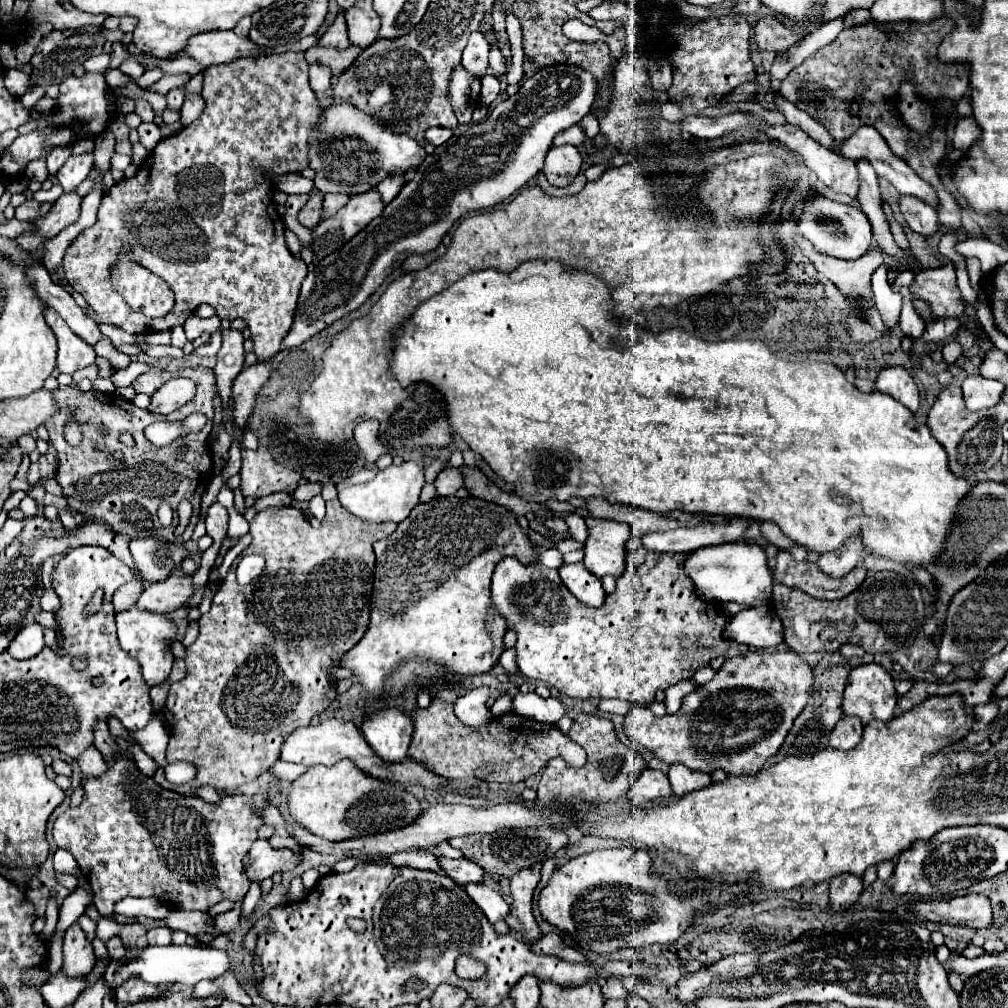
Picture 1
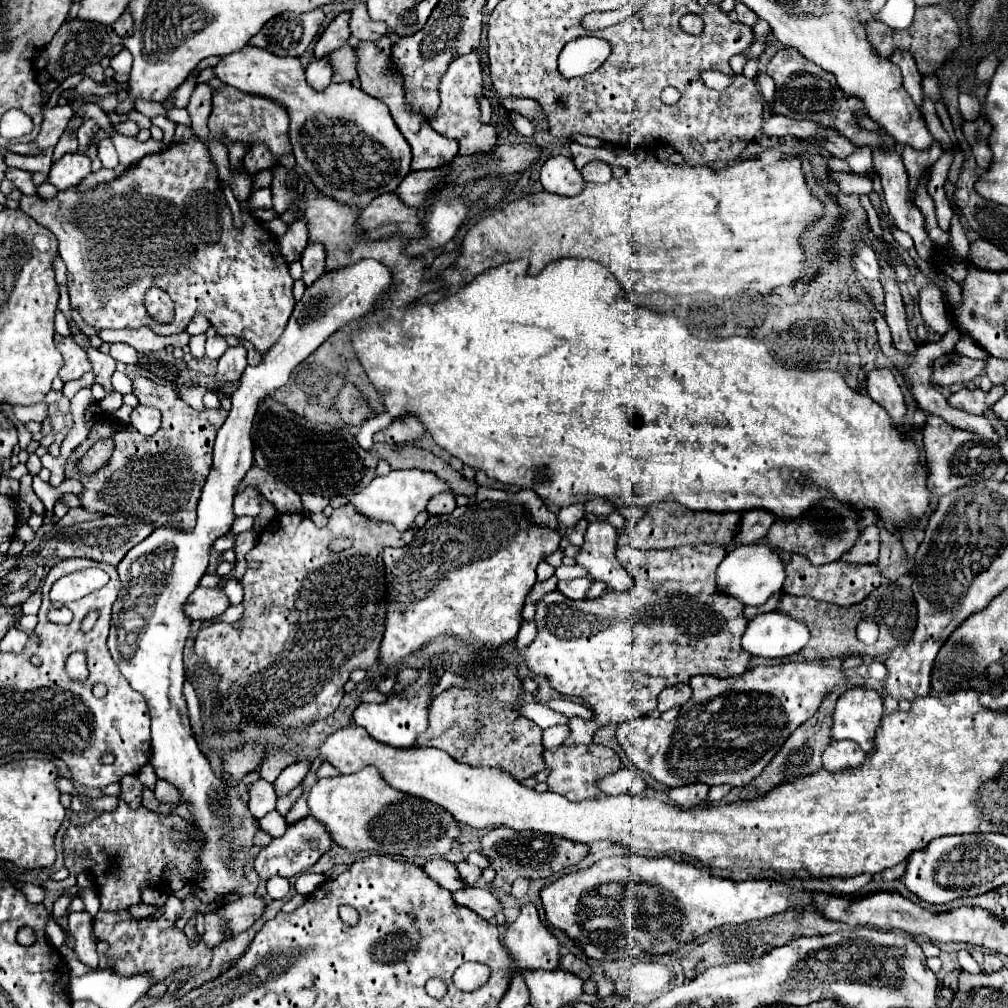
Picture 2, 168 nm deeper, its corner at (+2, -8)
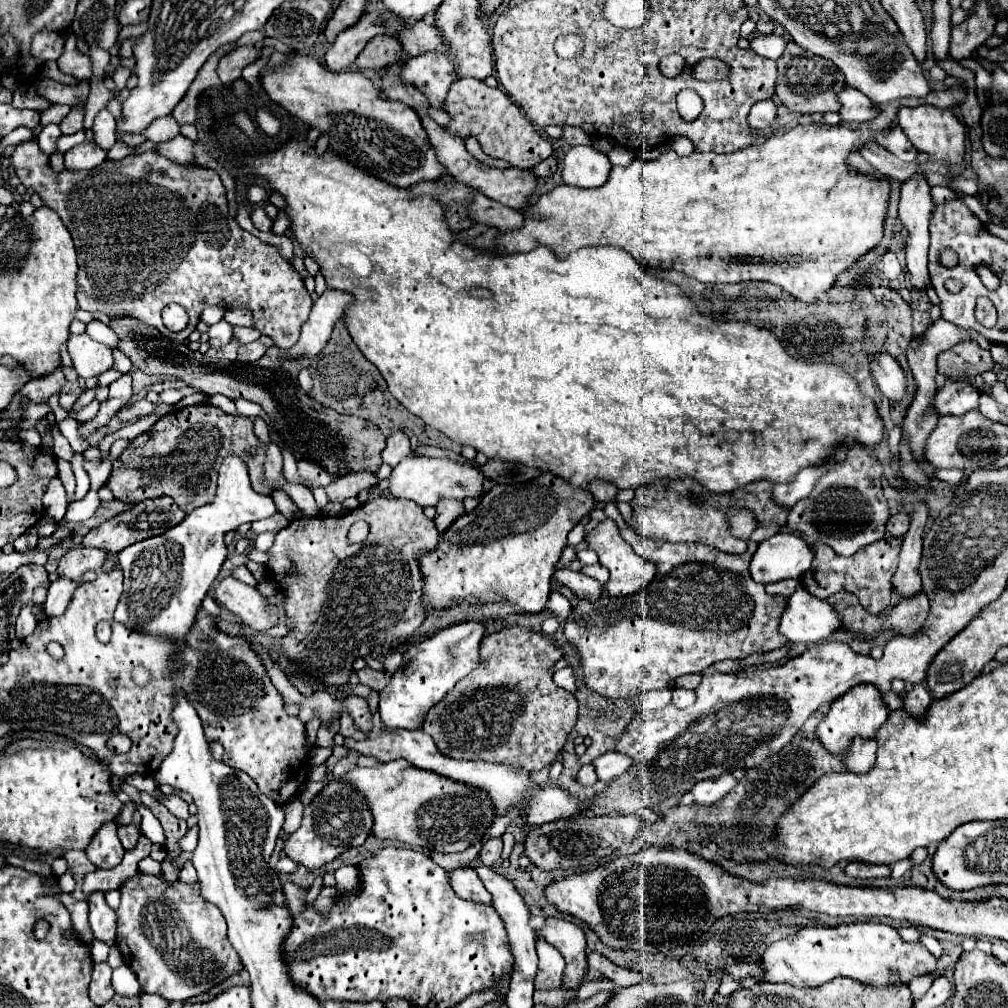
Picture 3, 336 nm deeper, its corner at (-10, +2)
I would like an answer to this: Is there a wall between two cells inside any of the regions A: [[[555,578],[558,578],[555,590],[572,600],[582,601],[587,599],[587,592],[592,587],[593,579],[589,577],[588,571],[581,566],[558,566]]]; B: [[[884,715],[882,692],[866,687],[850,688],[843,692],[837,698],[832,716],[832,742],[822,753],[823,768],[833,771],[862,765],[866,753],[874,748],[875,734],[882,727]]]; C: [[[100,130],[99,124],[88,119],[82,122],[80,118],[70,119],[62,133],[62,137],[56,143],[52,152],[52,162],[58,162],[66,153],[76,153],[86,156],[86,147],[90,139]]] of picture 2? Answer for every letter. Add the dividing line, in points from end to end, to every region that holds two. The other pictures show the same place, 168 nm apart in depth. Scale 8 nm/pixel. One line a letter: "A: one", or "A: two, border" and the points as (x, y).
A: two, border (588, 577), (579, 576), (559, 581)
B: two, border (833, 739), (852, 739), (865, 753)
C: two, border (83, 122), (75, 131), (77, 151)

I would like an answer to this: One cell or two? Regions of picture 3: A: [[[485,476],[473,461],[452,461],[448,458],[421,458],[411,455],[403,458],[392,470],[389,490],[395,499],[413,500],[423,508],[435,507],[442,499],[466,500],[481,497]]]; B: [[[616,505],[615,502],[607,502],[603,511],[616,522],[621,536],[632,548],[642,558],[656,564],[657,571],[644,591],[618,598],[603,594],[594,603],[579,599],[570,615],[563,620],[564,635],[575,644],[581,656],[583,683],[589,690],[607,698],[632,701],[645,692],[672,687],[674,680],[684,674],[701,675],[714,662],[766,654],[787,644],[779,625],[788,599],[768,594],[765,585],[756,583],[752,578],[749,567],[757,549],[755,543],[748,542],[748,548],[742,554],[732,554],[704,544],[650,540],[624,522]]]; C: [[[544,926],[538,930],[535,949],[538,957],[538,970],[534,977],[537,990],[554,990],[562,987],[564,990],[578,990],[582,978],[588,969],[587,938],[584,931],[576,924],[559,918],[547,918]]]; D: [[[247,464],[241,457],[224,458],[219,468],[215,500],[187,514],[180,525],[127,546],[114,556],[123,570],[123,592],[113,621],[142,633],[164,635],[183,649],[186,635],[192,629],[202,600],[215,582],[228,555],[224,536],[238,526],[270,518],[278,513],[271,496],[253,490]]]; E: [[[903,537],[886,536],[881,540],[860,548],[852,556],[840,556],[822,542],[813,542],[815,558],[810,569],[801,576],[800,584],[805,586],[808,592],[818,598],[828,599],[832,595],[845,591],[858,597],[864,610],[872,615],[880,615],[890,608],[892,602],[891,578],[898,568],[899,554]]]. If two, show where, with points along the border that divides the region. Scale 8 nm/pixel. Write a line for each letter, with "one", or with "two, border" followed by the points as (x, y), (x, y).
A: one
B: one
C: two, border (537, 937), (545, 939), (563, 958), (562, 986)
D: one
E: one

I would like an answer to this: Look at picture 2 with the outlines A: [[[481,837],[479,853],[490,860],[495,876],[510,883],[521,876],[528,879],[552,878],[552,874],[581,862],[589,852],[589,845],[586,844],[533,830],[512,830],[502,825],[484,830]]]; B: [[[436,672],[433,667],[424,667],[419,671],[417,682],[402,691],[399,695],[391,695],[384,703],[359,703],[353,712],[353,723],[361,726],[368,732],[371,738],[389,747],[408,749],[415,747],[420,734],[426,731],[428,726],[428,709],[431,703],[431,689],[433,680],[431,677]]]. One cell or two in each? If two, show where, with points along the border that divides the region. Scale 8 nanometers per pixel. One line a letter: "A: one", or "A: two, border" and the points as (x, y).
A: one
B: one

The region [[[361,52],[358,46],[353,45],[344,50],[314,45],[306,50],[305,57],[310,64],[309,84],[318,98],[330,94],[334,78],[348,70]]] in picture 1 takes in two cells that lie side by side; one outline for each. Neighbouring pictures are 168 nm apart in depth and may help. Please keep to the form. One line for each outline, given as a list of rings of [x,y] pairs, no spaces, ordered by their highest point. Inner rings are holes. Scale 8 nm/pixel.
[[[314,45],[309,50],[306,50],[305,57],[308,64],[323,64],[323,66],[327,66],[330,68],[333,77],[337,78],[348,70],[361,52],[362,50],[358,46],[353,45],[344,50]]]
[[[310,64],[309,84],[318,98],[323,99],[324,94],[326,96],[330,94],[333,80],[330,68],[323,66],[323,64]]]

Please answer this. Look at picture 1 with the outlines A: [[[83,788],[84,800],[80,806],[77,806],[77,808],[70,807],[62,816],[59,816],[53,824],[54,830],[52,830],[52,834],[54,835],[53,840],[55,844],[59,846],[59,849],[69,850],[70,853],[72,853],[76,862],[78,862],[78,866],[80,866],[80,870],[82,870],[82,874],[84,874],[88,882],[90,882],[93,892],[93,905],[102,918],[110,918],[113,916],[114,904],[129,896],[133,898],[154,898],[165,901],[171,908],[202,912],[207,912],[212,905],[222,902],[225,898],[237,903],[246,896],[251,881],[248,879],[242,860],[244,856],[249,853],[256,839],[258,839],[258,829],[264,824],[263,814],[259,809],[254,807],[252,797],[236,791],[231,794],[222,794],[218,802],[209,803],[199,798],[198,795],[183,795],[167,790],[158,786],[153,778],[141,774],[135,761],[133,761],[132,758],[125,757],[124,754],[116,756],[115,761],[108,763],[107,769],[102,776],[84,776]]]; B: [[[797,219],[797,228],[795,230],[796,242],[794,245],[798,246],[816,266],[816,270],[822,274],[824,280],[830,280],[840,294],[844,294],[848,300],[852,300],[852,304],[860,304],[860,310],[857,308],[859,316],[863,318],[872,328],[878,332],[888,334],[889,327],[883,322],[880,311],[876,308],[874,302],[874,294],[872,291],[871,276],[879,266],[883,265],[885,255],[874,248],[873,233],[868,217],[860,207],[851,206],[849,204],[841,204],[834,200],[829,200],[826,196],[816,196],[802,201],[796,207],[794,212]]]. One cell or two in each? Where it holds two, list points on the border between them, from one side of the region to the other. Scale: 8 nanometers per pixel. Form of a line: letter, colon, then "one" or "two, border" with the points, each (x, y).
A: one
B: two, border (796, 234), (801, 234), (815, 249), (843, 259), (857, 258), (875, 249)

